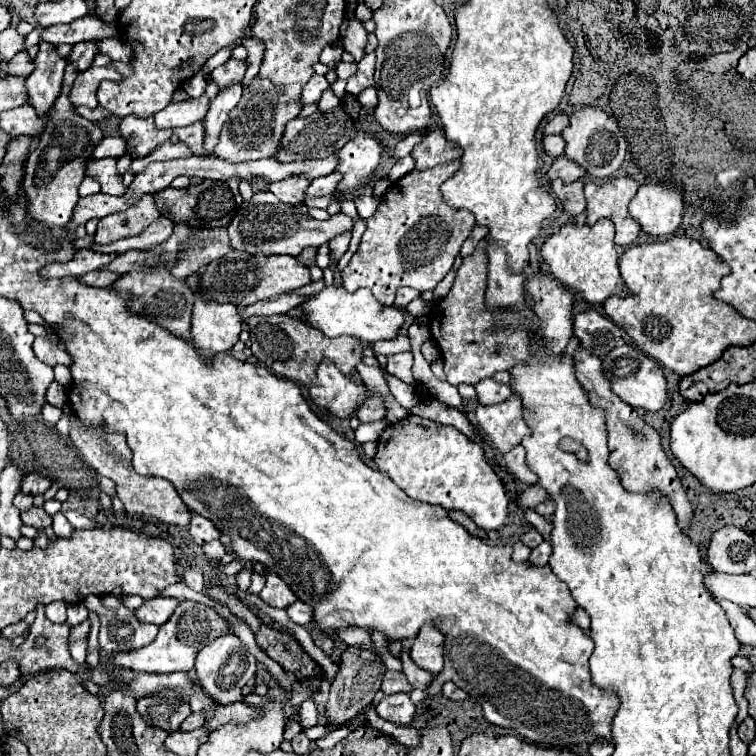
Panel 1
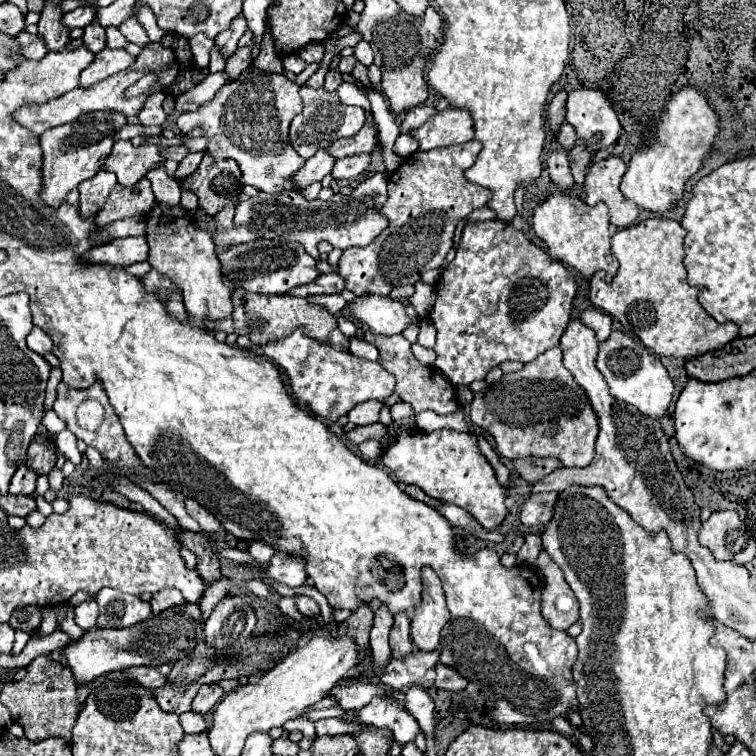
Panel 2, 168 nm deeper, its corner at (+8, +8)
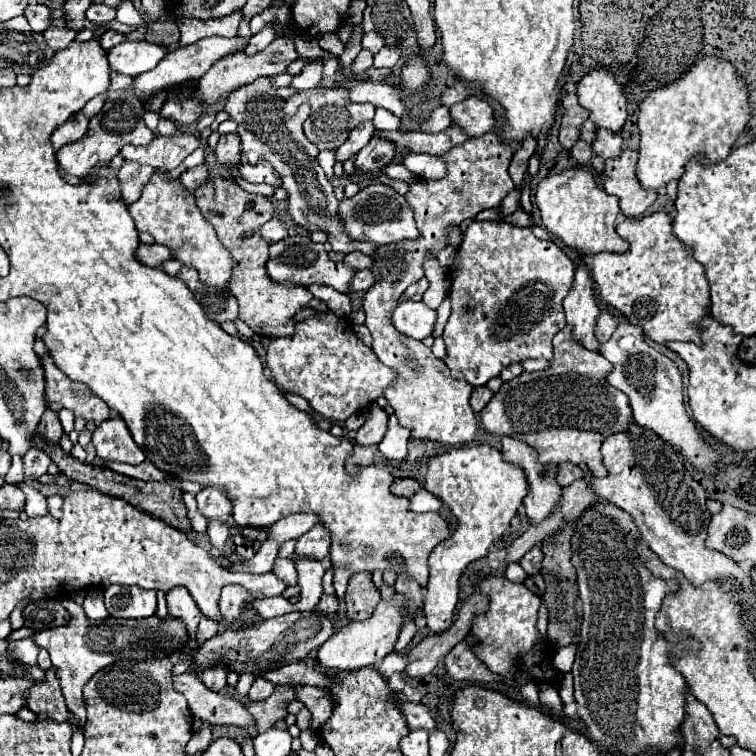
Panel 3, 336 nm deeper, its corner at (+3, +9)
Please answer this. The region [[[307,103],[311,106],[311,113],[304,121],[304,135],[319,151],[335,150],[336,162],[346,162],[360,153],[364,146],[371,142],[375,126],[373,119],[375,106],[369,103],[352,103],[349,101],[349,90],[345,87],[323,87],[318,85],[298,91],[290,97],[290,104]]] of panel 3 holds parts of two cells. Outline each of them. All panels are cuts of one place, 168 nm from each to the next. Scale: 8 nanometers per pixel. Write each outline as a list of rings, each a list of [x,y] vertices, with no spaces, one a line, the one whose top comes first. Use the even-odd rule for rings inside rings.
[[[318,85],[298,91],[290,97],[290,104],[307,103],[311,106],[311,113],[304,121],[304,135],[319,151],[335,150],[346,142],[352,130],[361,126],[361,123],[373,121],[375,106],[369,103],[352,103],[349,101],[349,90],[345,87],[323,87]]]
[[[373,121],[361,123],[361,126],[352,130],[346,142],[342,146],[335,149],[334,157],[336,162],[346,162],[349,158],[354,158],[355,154],[360,153],[364,146],[371,142],[375,133]]]

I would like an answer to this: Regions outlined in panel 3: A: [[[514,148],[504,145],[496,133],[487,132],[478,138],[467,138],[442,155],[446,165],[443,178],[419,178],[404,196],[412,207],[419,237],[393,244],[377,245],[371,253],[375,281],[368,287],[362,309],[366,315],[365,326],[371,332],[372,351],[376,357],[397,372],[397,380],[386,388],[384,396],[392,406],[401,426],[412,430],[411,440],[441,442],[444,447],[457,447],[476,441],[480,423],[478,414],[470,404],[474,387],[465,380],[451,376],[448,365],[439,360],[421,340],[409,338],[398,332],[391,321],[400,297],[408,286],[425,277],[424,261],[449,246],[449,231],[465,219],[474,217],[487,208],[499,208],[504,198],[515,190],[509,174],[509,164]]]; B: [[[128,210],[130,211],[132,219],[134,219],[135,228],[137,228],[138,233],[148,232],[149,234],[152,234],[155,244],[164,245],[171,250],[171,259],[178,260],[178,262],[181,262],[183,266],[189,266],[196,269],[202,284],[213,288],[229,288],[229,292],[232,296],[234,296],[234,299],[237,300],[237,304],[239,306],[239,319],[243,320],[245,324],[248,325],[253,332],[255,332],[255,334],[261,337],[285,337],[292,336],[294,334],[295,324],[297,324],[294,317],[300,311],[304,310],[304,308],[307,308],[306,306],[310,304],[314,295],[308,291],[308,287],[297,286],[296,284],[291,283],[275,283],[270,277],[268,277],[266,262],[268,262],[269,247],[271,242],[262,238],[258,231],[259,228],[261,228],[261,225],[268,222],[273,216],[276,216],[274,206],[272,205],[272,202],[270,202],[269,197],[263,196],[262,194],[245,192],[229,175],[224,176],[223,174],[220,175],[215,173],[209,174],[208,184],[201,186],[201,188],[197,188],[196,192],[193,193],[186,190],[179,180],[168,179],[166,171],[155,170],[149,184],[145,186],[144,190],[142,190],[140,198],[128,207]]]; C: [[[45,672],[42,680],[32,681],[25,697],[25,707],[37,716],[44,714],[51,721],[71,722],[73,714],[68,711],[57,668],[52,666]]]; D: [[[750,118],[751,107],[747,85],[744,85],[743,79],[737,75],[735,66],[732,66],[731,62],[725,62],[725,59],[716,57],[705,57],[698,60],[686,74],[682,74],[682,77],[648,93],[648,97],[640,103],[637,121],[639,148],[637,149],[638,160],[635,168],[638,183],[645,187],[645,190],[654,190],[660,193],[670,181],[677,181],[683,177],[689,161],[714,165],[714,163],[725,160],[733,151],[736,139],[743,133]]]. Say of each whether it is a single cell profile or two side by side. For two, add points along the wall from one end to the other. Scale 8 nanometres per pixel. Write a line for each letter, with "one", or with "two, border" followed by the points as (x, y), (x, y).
A: one
B: two, border (194, 193), (195, 204), (199, 212), (211, 226), (231, 257), (232, 264), (227, 287)
C: one
D: one

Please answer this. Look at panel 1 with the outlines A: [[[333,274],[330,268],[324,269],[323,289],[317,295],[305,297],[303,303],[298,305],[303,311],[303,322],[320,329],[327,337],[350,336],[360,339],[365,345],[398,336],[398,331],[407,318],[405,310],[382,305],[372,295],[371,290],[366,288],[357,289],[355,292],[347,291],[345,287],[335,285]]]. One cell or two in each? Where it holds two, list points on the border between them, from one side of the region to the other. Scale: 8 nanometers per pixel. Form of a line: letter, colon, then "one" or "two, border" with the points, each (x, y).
A: one

